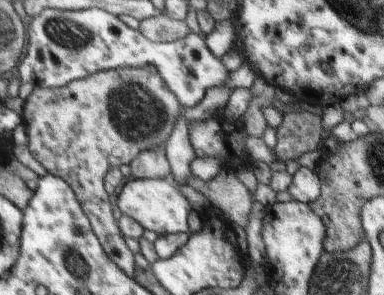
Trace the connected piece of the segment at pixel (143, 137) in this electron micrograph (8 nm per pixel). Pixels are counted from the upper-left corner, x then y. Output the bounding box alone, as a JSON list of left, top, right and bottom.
[24,68,181,278]

